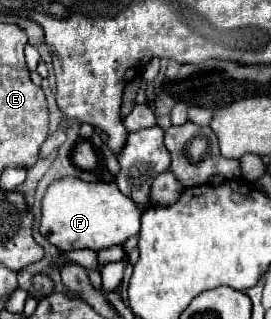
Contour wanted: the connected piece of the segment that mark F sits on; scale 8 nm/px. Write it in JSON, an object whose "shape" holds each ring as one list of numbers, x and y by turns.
{"shape":[[66,177,54,181,42,199,40,233,60,251,104,249,124,243,140,229,140,209,132,197,120,193,114,181,82,181]]}

